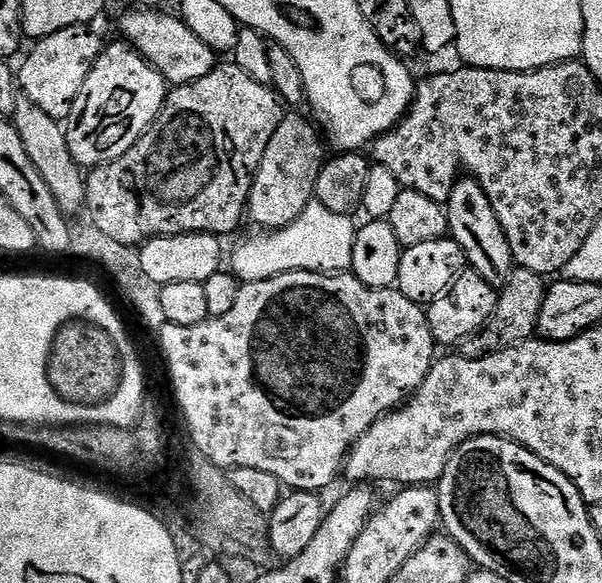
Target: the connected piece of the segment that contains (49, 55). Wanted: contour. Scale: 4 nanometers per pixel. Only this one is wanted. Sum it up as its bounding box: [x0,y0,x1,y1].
[17,25,105,121]

